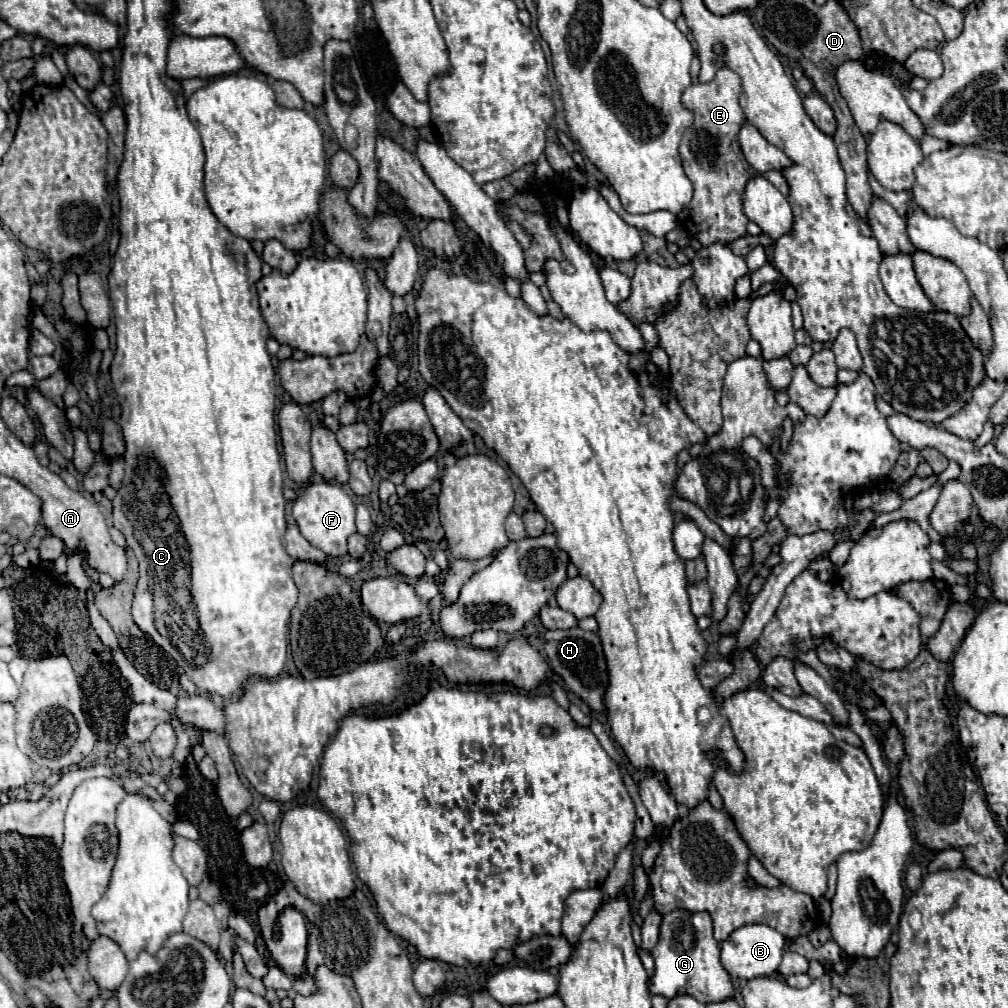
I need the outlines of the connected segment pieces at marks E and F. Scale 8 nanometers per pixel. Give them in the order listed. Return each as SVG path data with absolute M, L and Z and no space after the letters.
M728 68L716 72L712 82L692 84L682 94L682 104L694 114L694 126L680 142L680 158L686 176L694 184L690 204L680 212L680 226L690 232L702 246L714 242L726 244L746 236L748 218L742 212L742 192L750 178L750 166L740 150L738 134L746 116L738 104L742 86L740 76Z
M320 482L310 484L302 496L296 498L292 506L292 516L300 528L300 534L316 548L320 548L326 556L344 556L346 554L346 538L356 532L356 506L346 490L336 482Z

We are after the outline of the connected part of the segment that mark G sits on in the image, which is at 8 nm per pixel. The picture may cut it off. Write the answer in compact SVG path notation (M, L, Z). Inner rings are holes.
M674 910L674 912L666 914L662 918L660 940L654 946L652 956L654 956L654 962L656 962L656 972L654 972L654 978L650 980L650 992L652 994L662 994L666 998L674 998L678 994L690 994L698 1002L704 1002L704 1004L720 1002L720 1000L726 1000L726 998L734 996L730 976L720 964L720 948L718 948L718 942L714 940L714 936L712 936L712 920L710 920L708 912L694 914L694 912L688 912L688 910Z

